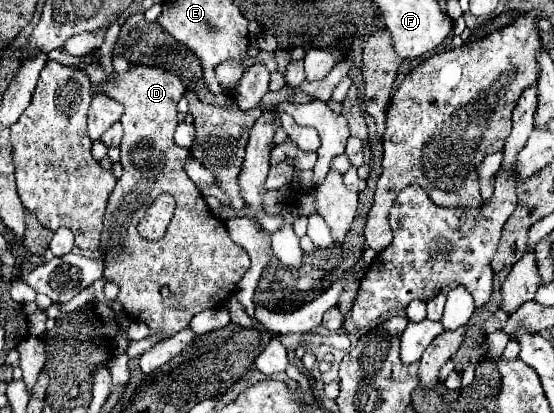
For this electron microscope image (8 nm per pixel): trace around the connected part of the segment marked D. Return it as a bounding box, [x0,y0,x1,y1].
[99,66,249,336]

